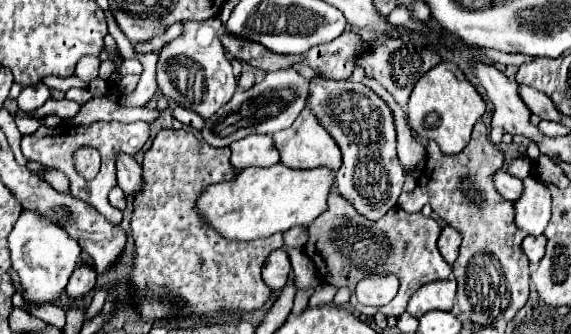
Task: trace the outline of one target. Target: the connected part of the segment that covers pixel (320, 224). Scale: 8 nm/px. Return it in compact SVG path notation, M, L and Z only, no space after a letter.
M333 188L327 200L327 210L321 216L317 216L315 222L307 226L307 232L309 232L309 240L303 246L303 252L315 262L317 272L321 274L321 280L325 282L327 278L327 282L335 288L347 286L353 294L355 284L363 280L365 276L371 276L371 274L381 276L385 272L393 272L399 278L401 290L387 306L381 306L381 308L361 306L351 296L349 304L353 304L353 308L365 316L383 312L385 316L399 318L405 312L407 302L417 288L421 288L427 282L443 280L451 276L451 266L443 260L443 256L437 250L437 238L441 228L431 216L425 218L419 212L407 214L403 208L395 206L381 220L375 220L373 224L369 224L369 220L357 214L353 204L349 204L349 200L345 200L337 192L337 188Z

